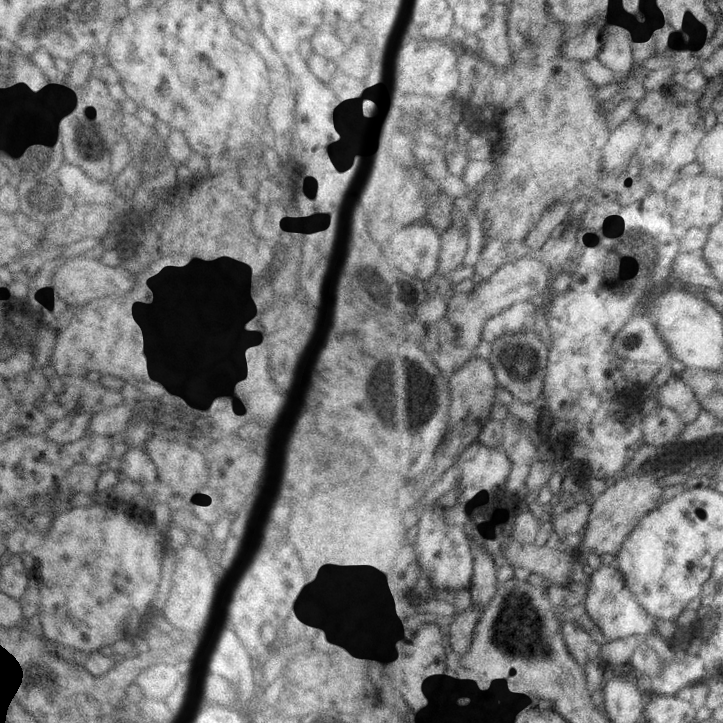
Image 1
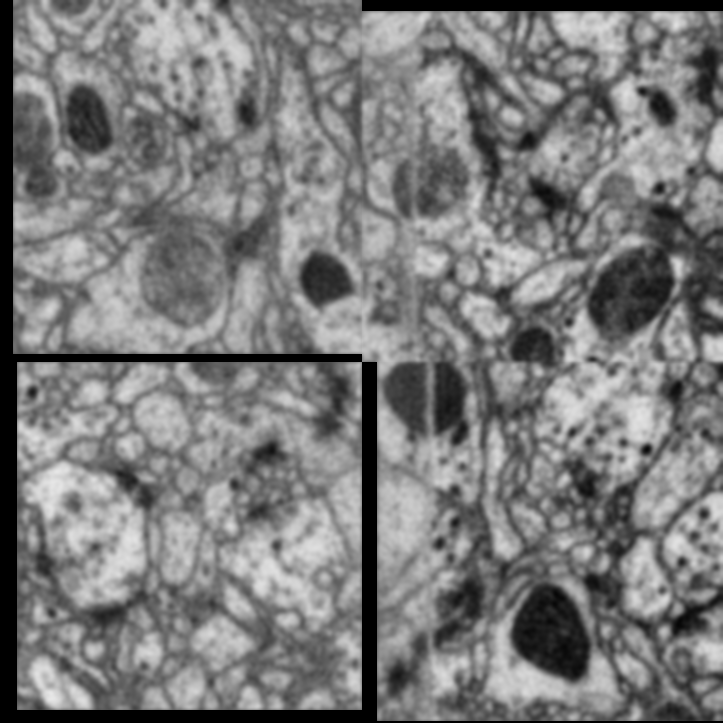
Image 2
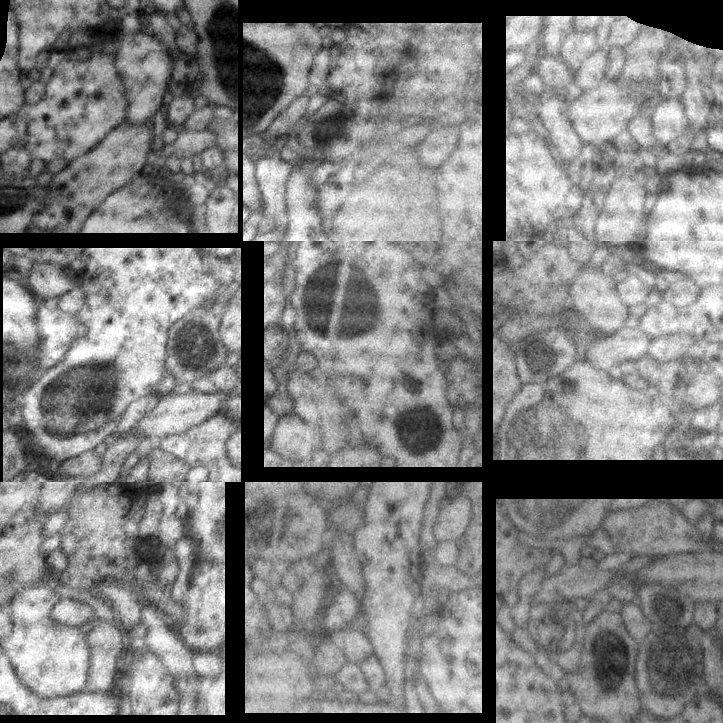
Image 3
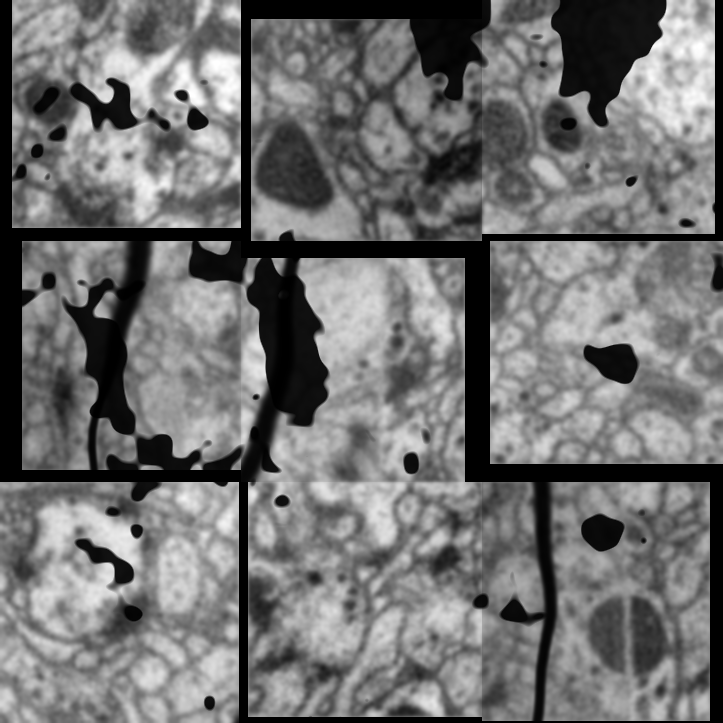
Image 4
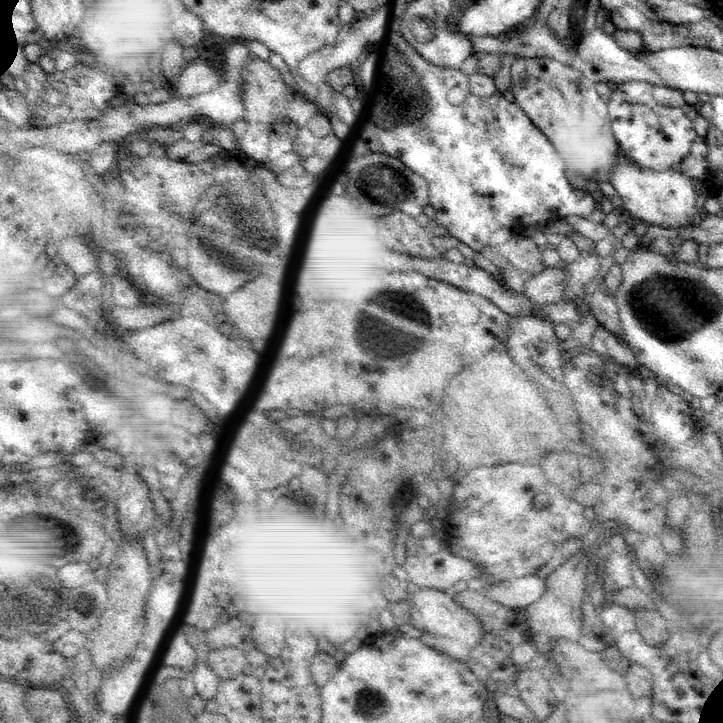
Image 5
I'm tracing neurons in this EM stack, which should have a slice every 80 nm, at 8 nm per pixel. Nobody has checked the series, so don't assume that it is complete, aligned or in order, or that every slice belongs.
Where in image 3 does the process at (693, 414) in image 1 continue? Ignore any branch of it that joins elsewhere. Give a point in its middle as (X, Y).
(45, 279)

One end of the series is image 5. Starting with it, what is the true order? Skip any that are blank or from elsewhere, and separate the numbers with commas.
5, 2, 3, 4, 1

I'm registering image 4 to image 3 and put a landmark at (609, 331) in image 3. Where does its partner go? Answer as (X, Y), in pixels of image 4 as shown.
(639, 400)

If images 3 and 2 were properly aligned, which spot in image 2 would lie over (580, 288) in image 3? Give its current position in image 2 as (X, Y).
(184, 438)

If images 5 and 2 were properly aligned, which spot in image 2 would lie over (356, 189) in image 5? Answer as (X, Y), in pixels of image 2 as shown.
(519, 321)

